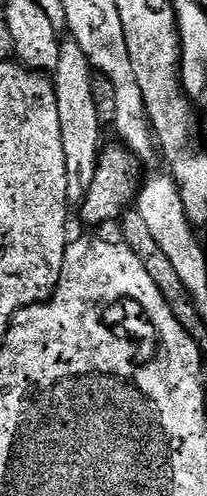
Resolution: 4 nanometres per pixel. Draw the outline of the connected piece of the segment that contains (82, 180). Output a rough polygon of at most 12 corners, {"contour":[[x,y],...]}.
{"contour":[[63,39],[52,79],[69,203],[96,178],[104,126],[84,50]]}

